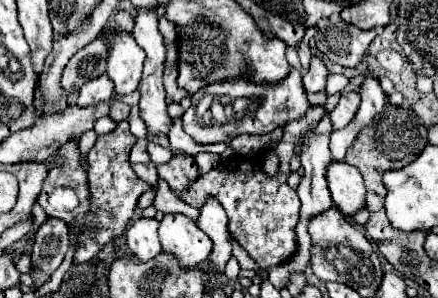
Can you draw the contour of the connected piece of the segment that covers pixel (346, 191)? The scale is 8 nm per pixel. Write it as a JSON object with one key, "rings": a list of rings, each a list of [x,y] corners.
{"rings":[[[331,162],[327,172],[327,182],[331,190],[331,198],[335,206],[351,218],[359,210],[365,208],[365,184],[361,180],[361,172],[357,168],[347,166],[345,162]]]}

